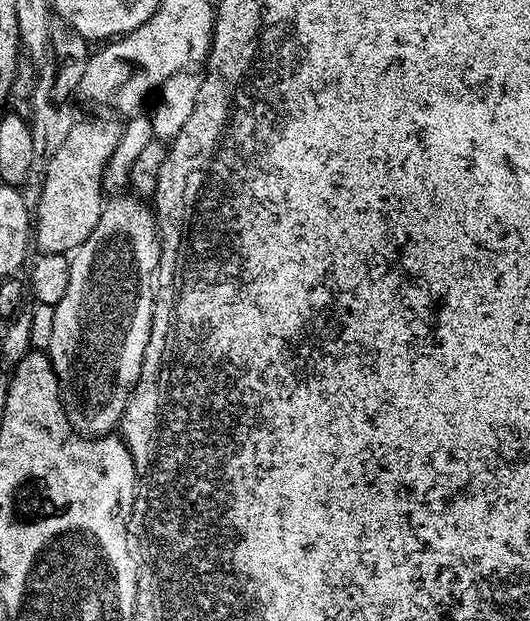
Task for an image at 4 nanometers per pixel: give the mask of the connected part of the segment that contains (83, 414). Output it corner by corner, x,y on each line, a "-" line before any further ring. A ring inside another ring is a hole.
116,196
116,198
107,203
102,212
102,216
98,220
98,224
94,224
94,232
90,232
90,236
86,236
84,243
70,254
70,284
66,288
66,296
62,296
62,300
58,300
58,304
54,310
54,330
51,333
50,344
46,349
47,356
52,362
54,372
60,381
60,398
64,402
64,410
68,413
68,422
77,434
84,435
85,438
102,438
113,433
112,430
121,425
124,417
124,409
128,407
128,399
133,390
136,388
136,381
140,379
142,372
142,364
146,356
146,344
150,340
150,332
152,331
152,312
154,309
154,283
156,280
156,272
160,269
160,232
156,225
156,215
153,207
148,206
147,201
141,200
139,197
120,198
124,196

